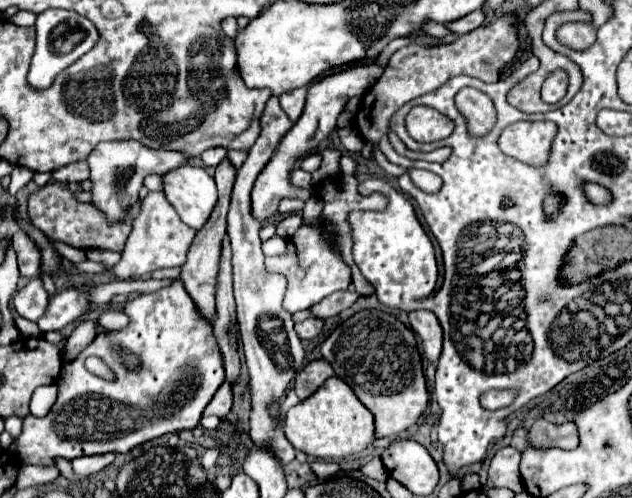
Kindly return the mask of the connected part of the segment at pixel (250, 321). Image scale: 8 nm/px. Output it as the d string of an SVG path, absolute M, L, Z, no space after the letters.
M270 96L266 102L266 108L260 118L262 132L252 146L246 162L236 174L234 190L232 190L232 202L228 210L228 236L232 242L232 268L234 268L234 296L236 296L236 312L238 312L238 324L240 324L240 334L244 342L244 356L250 372L250 392L252 392L252 414L250 414L250 438L256 444L270 446L272 452L280 458L282 464L294 460L296 450L292 444L286 440L282 426L276 424L274 418L270 418L266 406L272 400L278 400L286 390L292 378L296 376L298 370L302 370L302 360L304 360L304 348L294 332L294 322L292 314L282 310L282 298L286 290L286 278L284 276L274 276L266 270L264 266L264 254L260 248L260 238L258 230L260 224L252 218L250 214L250 190L264 166L270 162L272 154L276 152L276 146L280 144L280 138L294 126L290 118L284 114L280 108L280 102L276 96Z

